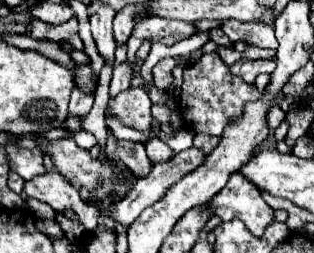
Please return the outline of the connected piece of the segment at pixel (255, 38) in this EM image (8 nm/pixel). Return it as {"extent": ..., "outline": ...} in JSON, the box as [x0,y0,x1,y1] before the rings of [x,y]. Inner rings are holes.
{"extent":[222,19,278,49],"outline":[[[228,19],[222,25],[222,31],[236,43],[236,41],[246,41],[256,47],[268,47],[276,49],[278,41],[274,37],[274,27],[264,25],[264,23],[234,23],[234,19]]]}

